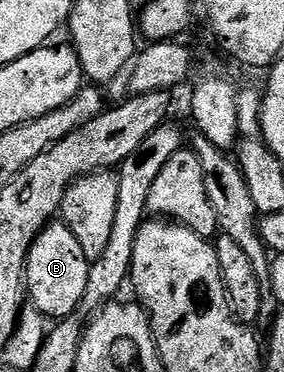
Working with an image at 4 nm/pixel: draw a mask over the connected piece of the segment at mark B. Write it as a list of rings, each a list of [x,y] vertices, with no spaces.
[[[51,223],[34,238],[26,256],[26,291],[28,301],[47,319],[65,319],[78,310],[80,299],[88,287],[90,261],[80,247],[80,239],[72,235],[65,223]]]

